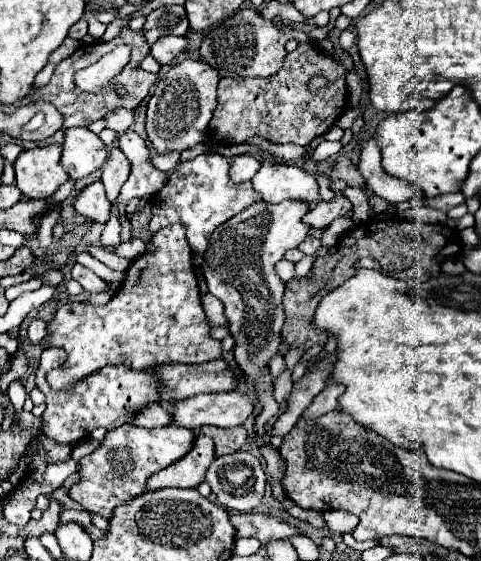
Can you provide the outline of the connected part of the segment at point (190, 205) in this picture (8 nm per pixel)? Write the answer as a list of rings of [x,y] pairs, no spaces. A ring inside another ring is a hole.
[[[212,153],[212,155],[198,155],[192,161],[180,163],[178,169],[172,171],[166,185],[152,197],[152,219],[150,219],[150,233],[160,231],[172,223],[186,225],[188,243],[194,253],[204,253],[208,247],[208,239],[214,229],[226,223],[230,217],[238,215],[240,211],[248,209],[250,205],[262,201],[254,191],[252,183],[234,183],[230,181],[230,159]]]

